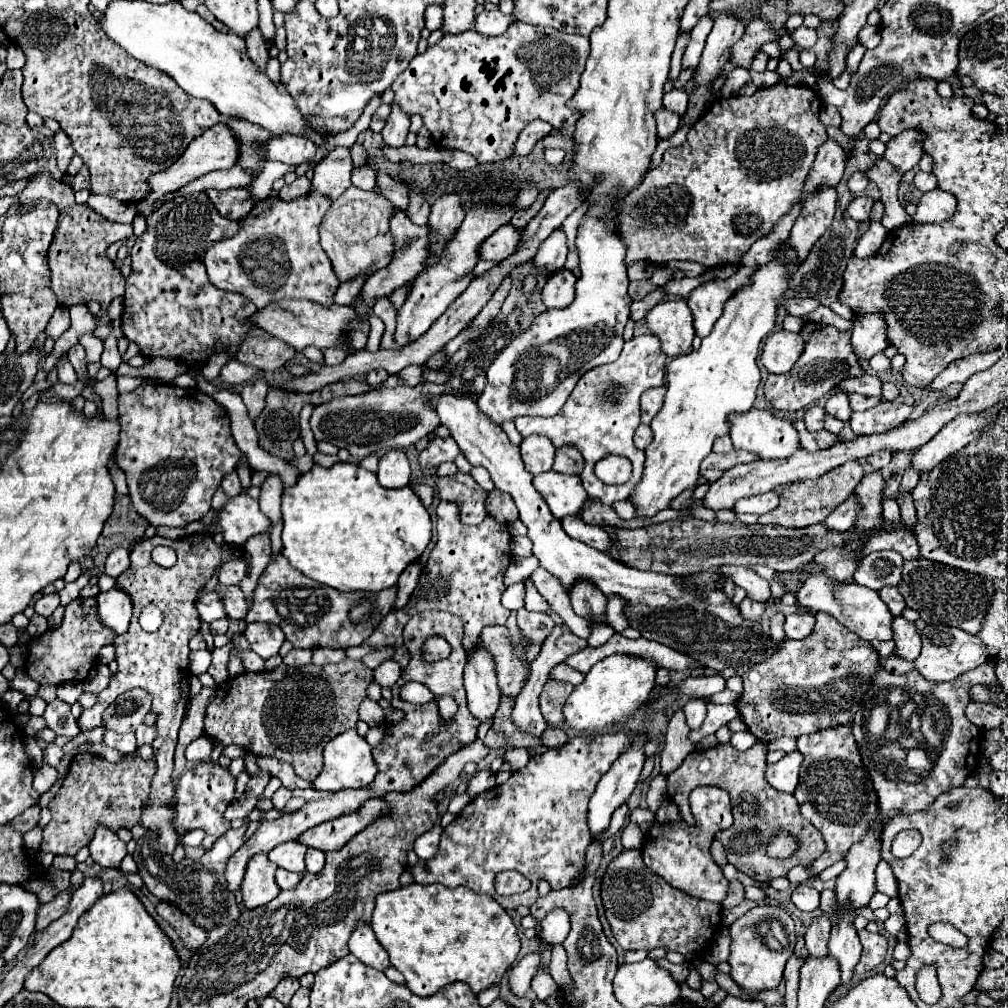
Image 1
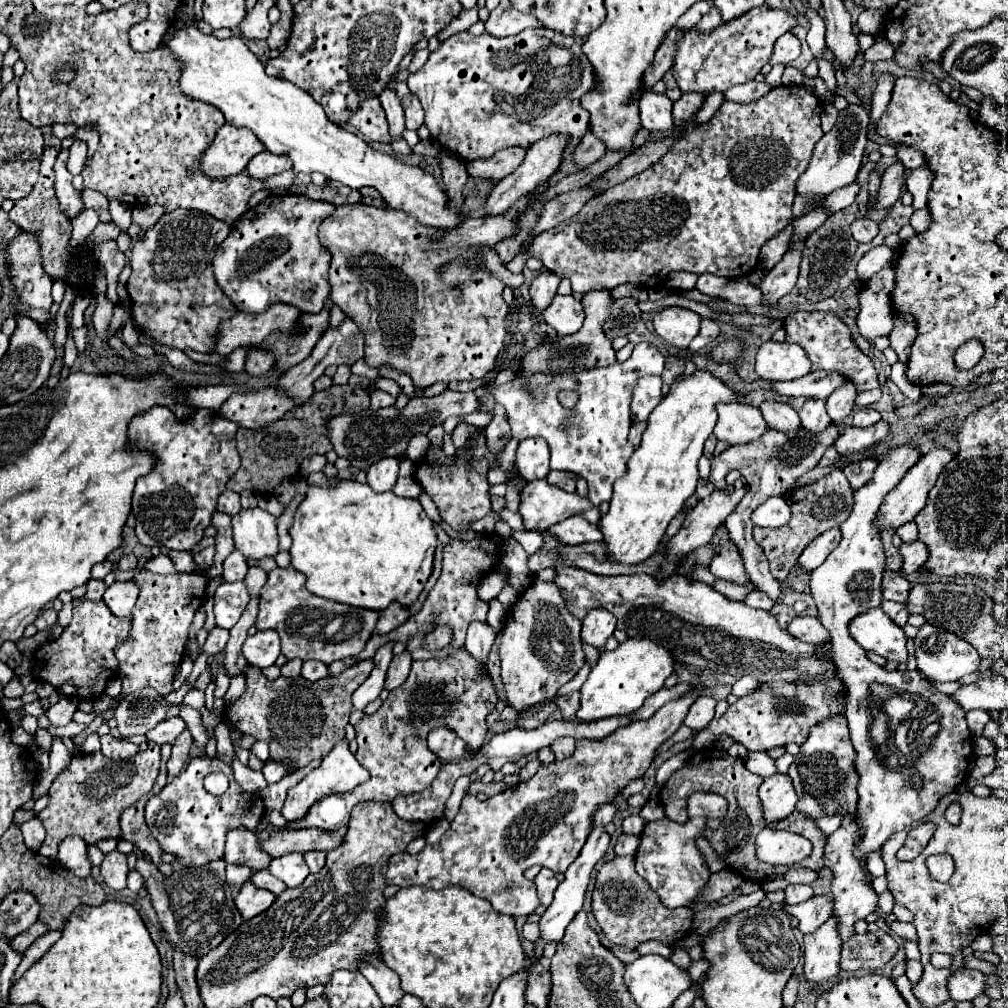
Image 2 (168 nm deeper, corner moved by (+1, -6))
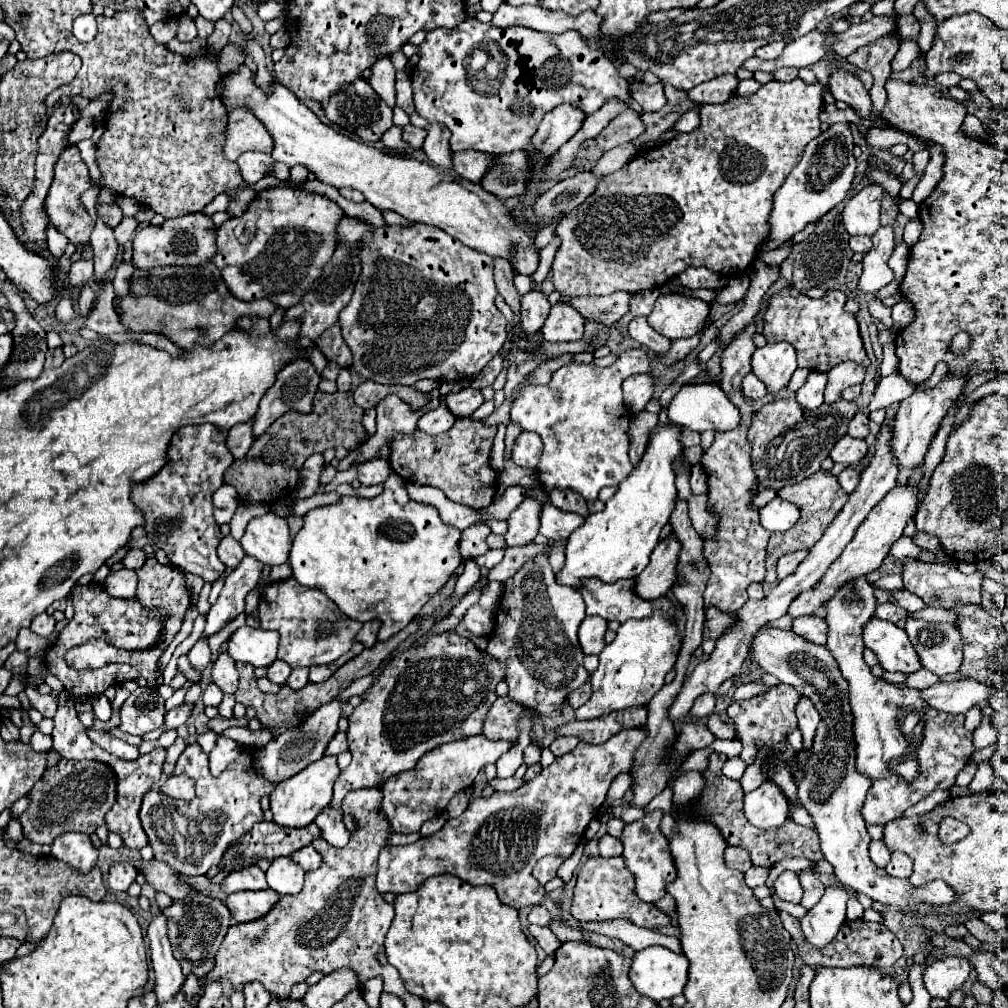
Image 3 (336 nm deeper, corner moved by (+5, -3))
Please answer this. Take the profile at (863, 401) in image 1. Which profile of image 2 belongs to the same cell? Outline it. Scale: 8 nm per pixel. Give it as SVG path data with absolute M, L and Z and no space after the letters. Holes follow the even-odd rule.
M864 407L852 415L852 427L872 427L880 421L880 413L872 407Z

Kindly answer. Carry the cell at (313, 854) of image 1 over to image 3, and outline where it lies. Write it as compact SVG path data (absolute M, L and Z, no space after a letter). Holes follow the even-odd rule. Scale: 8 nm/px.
M312 844L306 846L306 848L300 848L300 850L292 856L292 860L298 862L306 872L316 870L316 868L320 866L320 862L322 862L322 858L318 856L318 852L316 852L316 848L314 848Z

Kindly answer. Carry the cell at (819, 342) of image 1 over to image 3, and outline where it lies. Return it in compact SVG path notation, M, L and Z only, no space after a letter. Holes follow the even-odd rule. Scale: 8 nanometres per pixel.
M786 288L770 298L770 306L764 314L764 336L768 342L788 342L796 348L798 366L814 368L816 372L828 372L840 362L852 360L864 368L870 360L864 352L858 322L844 310L846 296L838 290L828 290L822 298L808 298L794 288Z

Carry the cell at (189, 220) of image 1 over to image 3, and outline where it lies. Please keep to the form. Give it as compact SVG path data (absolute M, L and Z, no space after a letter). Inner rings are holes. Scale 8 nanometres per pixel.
M204 212L170 218L160 226L148 224L140 228L132 242L132 248L132 264L140 270L152 270L160 266L204 266L216 256L216 226Z

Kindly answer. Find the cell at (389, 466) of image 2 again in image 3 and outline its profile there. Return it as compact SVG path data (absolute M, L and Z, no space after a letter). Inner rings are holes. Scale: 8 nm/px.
M382 458L368 460L368 462L364 462L364 464L358 466L358 480L360 480L364 486L384 484L390 474L392 474L392 468L390 468L388 460L382 460Z

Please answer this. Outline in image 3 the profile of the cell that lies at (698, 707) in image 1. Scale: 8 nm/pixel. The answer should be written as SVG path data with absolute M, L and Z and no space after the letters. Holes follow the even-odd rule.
M702 694L702 696L694 702L694 706L692 706L692 710L690 710L692 720L708 718L708 716L714 712L714 704L716 704L714 694Z

